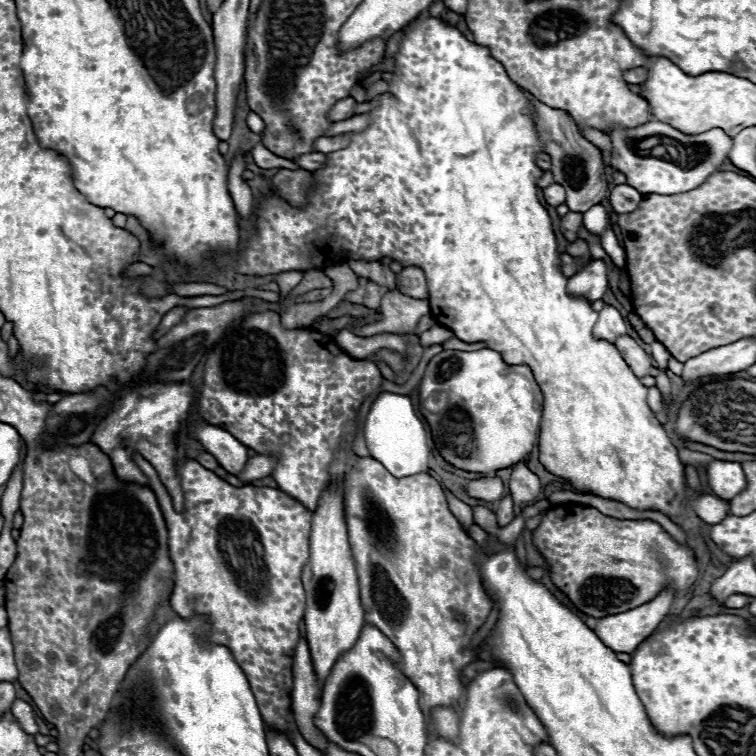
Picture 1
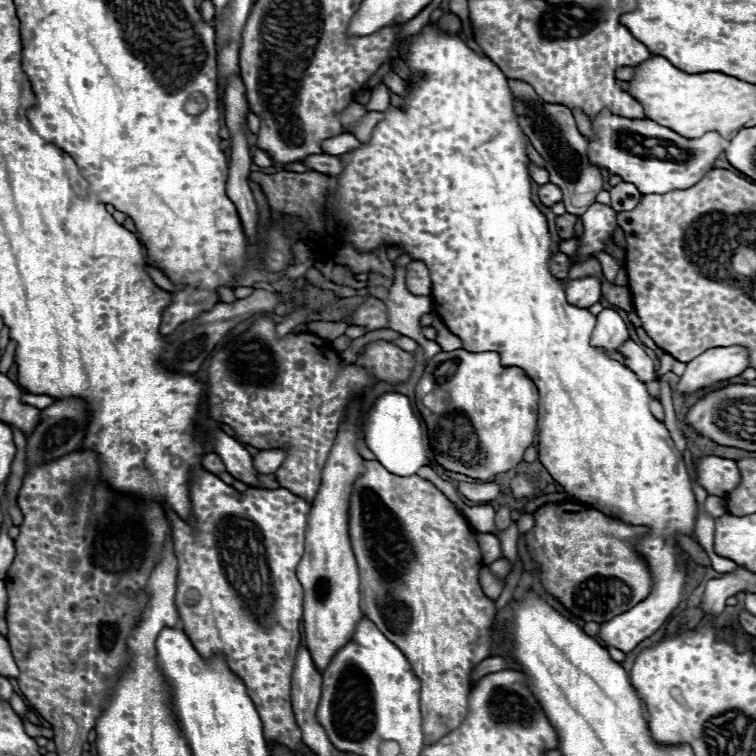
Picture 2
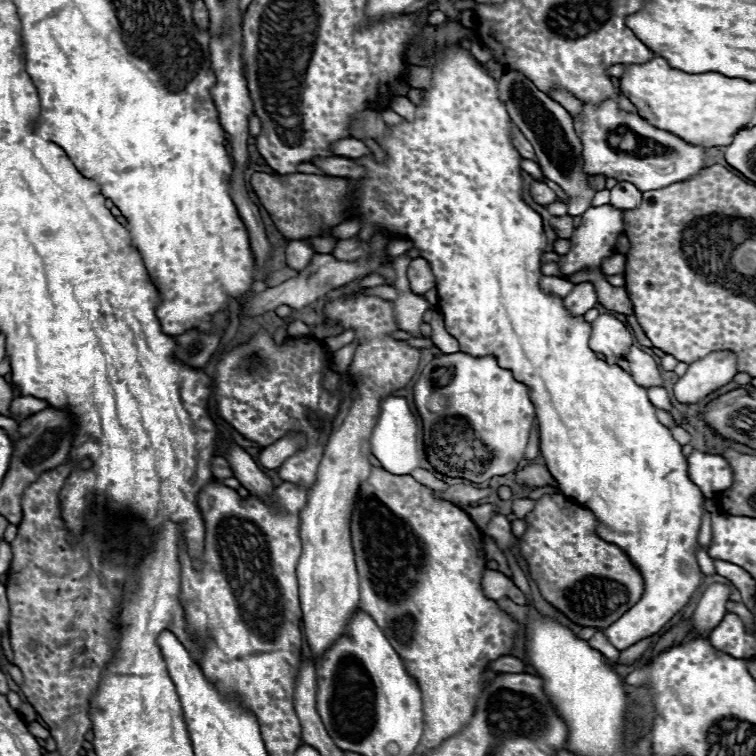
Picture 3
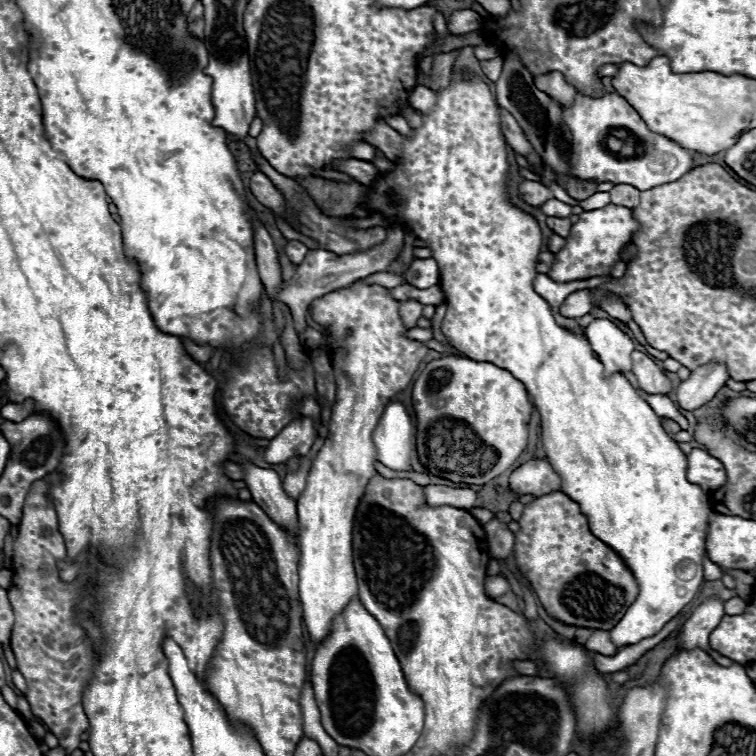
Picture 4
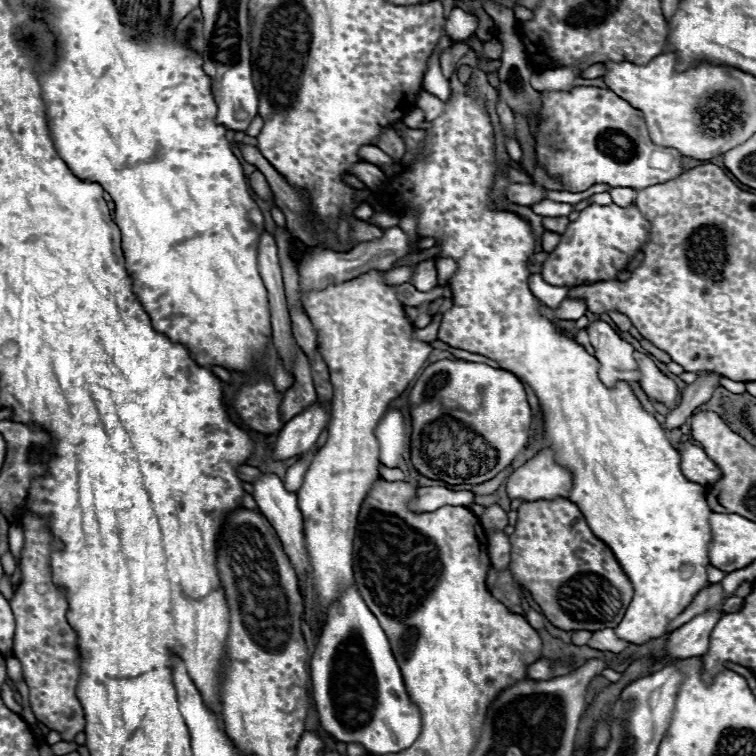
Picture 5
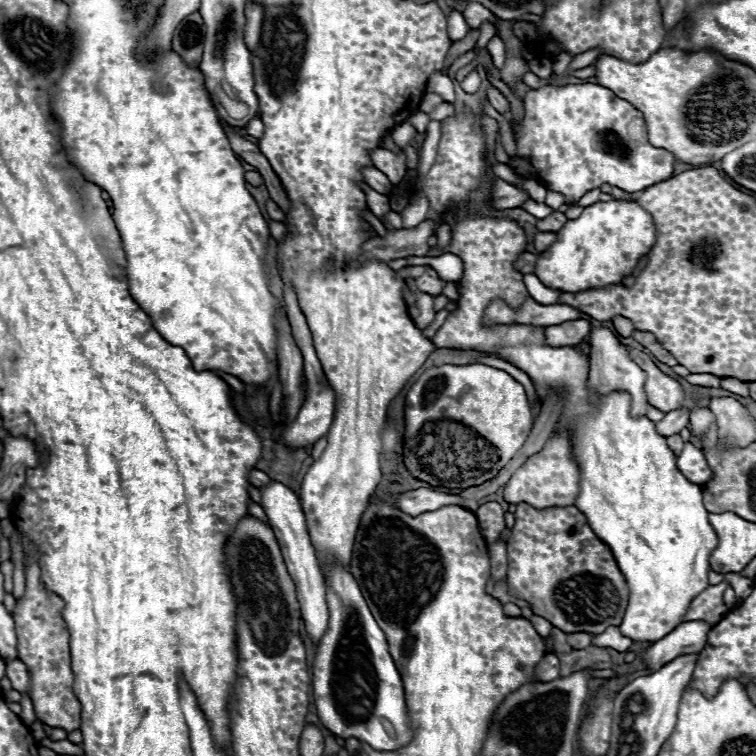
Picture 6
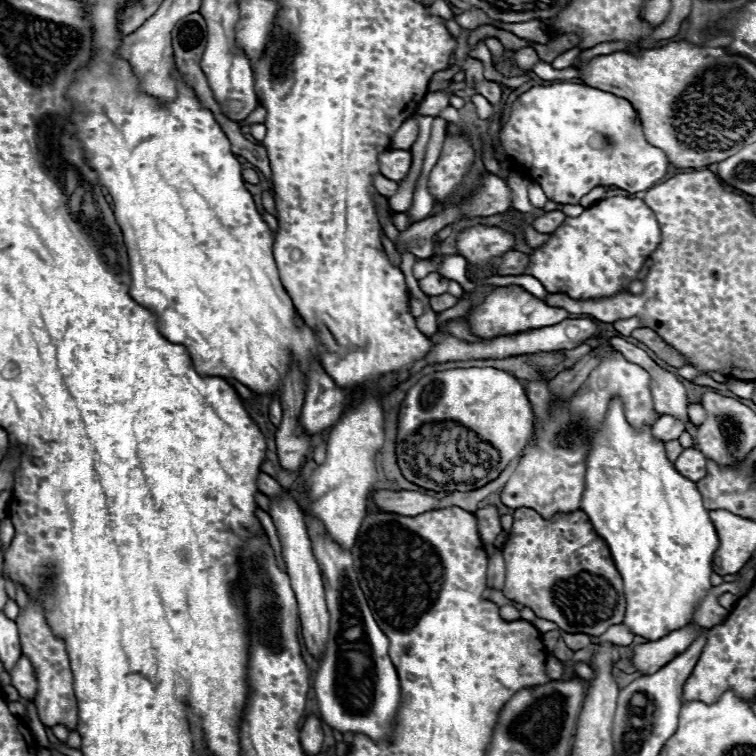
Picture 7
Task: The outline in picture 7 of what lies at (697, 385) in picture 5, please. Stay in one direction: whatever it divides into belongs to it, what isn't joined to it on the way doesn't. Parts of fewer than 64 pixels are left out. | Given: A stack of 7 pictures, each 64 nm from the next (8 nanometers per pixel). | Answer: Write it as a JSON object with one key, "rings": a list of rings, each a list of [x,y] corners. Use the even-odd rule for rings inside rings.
{"rings":[[[660,416],[654,426],[652,426],[652,434],[654,438],[660,438],[662,442],[668,442],[668,440],[676,440],[680,434],[684,432],[684,422],[674,418],[674,416]]]}

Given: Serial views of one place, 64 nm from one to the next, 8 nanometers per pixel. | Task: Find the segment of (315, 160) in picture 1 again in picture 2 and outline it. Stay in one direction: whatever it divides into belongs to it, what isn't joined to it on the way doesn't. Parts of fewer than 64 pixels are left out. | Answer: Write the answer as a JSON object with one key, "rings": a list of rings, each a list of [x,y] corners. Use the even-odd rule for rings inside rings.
{"rings":[[[312,154],[312,156],[304,158],[302,164],[306,164],[310,170],[316,170],[322,174],[338,174],[342,170],[340,160],[330,154]]]}

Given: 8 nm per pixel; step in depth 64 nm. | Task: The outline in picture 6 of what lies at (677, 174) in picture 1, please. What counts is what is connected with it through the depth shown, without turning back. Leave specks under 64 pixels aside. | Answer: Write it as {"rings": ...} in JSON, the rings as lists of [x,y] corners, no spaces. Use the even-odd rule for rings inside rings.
{"rings":[[[566,84],[560,88],[544,86],[540,90],[530,90],[524,98],[524,118],[518,126],[512,126],[512,130],[518,156],[528,158],[546,188],[564,194],[568,204],[576,204],[586,192],[600,188],[602,184],[610,184],[626,192],[638,192],[674,176],[674,154],[664,148],[654,148],[648,142],[640,110],[598,84]]]}

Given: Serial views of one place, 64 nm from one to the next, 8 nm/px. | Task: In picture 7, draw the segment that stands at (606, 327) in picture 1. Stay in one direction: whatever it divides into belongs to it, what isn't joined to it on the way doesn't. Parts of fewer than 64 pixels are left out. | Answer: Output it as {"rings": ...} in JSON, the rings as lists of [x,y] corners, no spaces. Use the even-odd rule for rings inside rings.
{"rings":[[[596,338],[596,348],[604,350],[604,358],[600,364],[590,372],[588,380],[582,384],[582,388],[562,406],[548,412],[548,380],[536,378],[528,382],[526,394],[534,406],[534,414],[540,426],[538,432],[538,446],[530,448],[522,458],[510,480],[506,482],[502,490],[502,502],[510,508],[528,506],[542,514],[544,518],[550,518],[556,512],[572,512],[578,510],[578,502],[584,492],[584,472],[586,472],[586,452],[588,452],[588,438],[594,434],[594,430],[600,426],[608,402],[614,396],[620,396],[624,400],[624,412],[632,426],[654,424],[654,406],[652,406],[652,394],[650,394],[650,376],[646,370],[642,370],[638,364],[628,362],[618,350],[610,346],[606,338]]]}

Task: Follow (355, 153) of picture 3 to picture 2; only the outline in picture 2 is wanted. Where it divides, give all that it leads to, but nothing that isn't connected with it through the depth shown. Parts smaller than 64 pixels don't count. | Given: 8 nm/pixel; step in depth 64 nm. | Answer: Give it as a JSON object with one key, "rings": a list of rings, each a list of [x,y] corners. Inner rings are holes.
{"rings":[[[340,134],[340,136],[334,136],[334,138],[326,138],[320,146],[322,146],[324,154],[338,156],[338,154],[344,154],[344,152],[356,148],[358,140],[356,140],[354,134]]]}

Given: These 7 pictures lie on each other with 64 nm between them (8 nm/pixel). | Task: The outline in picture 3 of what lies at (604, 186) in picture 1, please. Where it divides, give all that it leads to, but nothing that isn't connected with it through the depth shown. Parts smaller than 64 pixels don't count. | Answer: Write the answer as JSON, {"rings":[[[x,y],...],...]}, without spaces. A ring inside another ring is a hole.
{"rings":[[[504,72],[498,82],[500,98],[506,102],[508,114],[512,122],[522,130],[522,134],[532,142],[538,164],[544,172],[544,176],[552,182],[556,182],[564,194],[566,194],[566,206],[570,216],[580,216],[590,208],[590,202],[596,194],[596,190],[590,184],[590,174],[584,172],[584,160],[582,160],[582,142],[574,130],[572,116],[568,110],[564,110],[558,102],[548,98],[544,92],[536,90],[536,86],[516,72]]]}

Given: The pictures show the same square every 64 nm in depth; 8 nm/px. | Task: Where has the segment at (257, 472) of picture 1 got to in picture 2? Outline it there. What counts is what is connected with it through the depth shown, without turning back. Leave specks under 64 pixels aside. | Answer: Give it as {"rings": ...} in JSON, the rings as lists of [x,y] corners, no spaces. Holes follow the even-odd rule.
{"rings":[[[262,450],[258,452],[252,462],[254,462],[254,470],[258,474],[274,474],[278,470],[278,466],[284,460],[284,450]]]}

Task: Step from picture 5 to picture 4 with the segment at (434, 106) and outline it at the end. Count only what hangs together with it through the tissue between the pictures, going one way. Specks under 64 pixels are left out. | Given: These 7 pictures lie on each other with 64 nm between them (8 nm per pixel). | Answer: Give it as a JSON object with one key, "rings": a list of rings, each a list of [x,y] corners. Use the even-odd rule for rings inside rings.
{"rings":[[[416,86],[408,100],[410,100],[412,108],[428,114],[428,112],[432,112],[432,106],[434,106],[434,90],[424,88],[424,86]]]}

